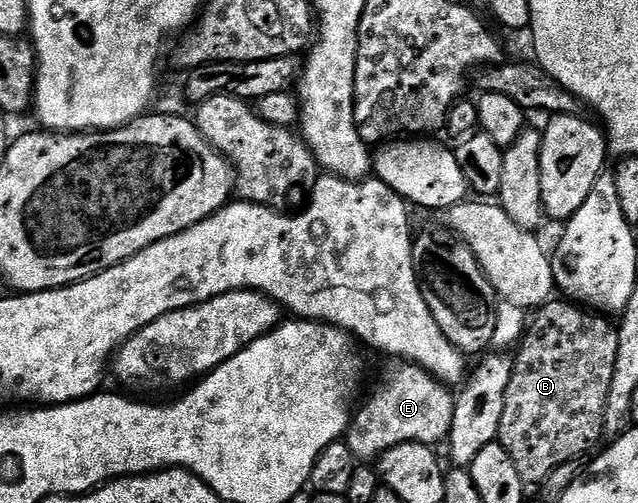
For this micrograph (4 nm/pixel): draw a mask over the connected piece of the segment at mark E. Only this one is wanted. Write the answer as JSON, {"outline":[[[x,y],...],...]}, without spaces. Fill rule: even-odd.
{"outline":[[[398,361],[394,370],[389,370],[381,378],[381,387],[361,406],[361,411],[352,415],[349,429],[345,431],[343,441],[349,445],[351,452],[359,460],[376,460],[383,452],[395,448],[404,442],[422,442],[425,446],[433,446],[437,442],[444,443],[451,432],[453,423],[453,403],[455,394],[444,382],[437,381],[421,366],[411,362]]]}

